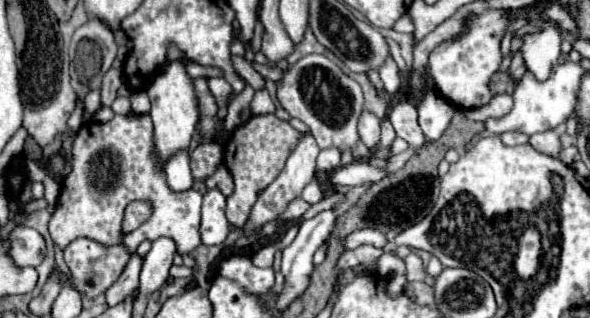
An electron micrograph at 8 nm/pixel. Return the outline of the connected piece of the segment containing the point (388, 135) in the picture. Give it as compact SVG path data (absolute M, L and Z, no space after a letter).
M385 118L381 122L381 140L379 140L377 148L389 148L393 144L393 140L395 140L395 130L393 130L391 122Z

